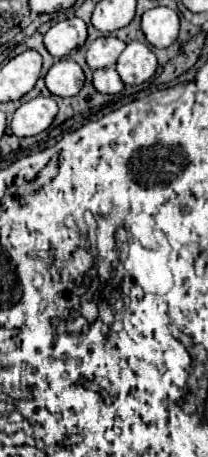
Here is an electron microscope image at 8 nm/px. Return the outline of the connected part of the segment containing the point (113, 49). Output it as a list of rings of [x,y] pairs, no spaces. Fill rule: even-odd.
[[[105,36],[91,42],[87,48],[87,64],[91,70],[115,66],[119,54],[125,50],[125,42],[117,36]]]

